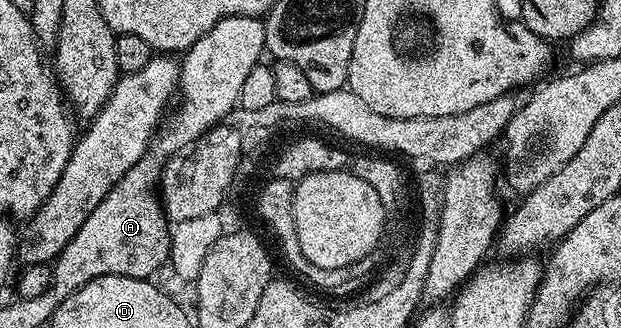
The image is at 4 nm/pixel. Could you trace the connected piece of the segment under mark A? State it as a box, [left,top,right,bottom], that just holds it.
[43,16,265,305]

